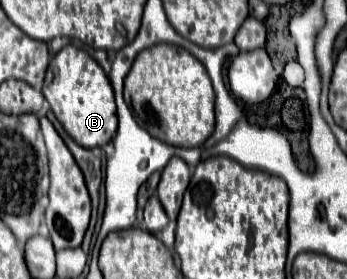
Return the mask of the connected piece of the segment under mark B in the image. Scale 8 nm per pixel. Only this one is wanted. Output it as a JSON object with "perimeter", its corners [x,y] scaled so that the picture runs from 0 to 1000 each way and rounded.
{"perimeter":[[[213,161],[179,168],[167,183],[133,254],[127,355],[144,369],[161,427],[184,448],[190,477],[236,527],[288,527],[323,498],[334,477],[334,376],[323,305],[300,262],[300,247],[236,176]]]}

